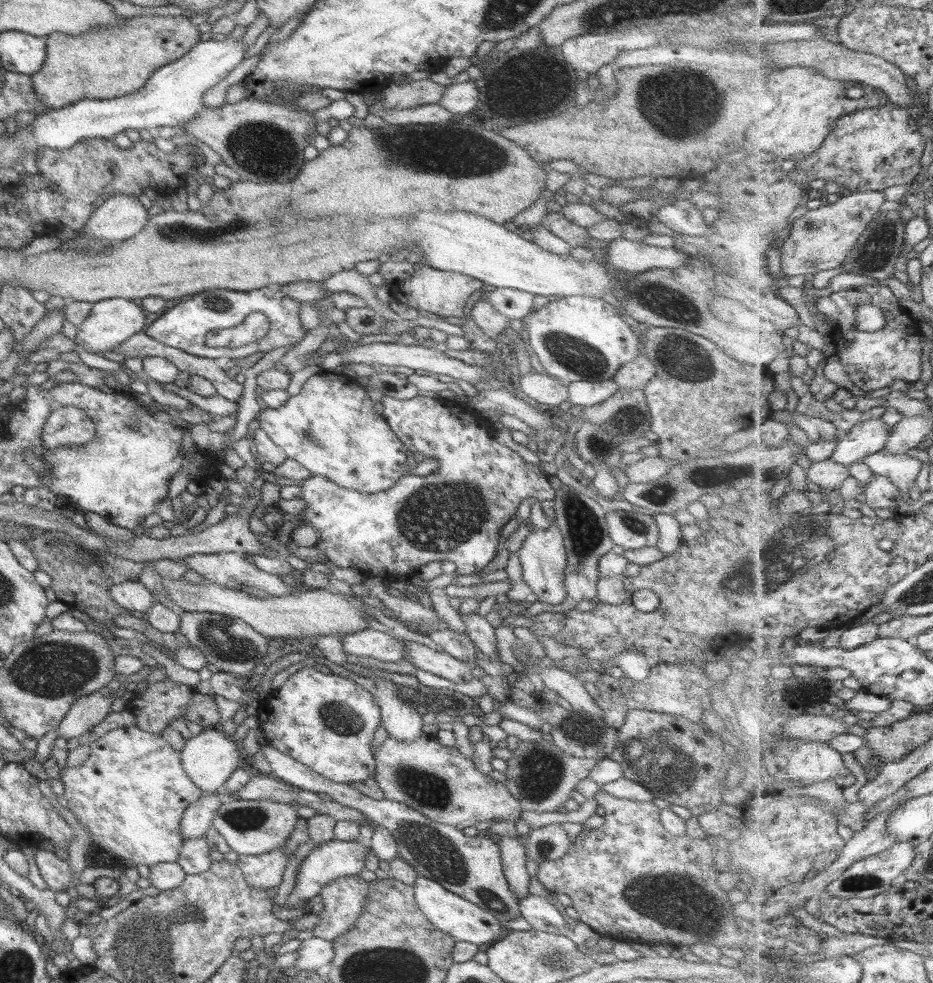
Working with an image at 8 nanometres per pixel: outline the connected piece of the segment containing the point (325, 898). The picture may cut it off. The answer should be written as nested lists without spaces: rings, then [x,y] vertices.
[[[358,875],[346,876],[331,880],[319,889],[321,897],[321,911],[315,914],[317,922],[312,926],[312,936],[331,942],[340,934],[345,934],[361,914],[364,902],[367,902],[368,882],[358,877]]]

